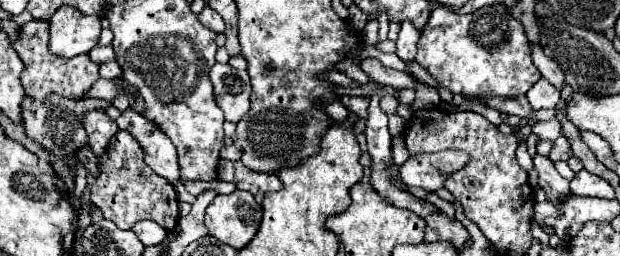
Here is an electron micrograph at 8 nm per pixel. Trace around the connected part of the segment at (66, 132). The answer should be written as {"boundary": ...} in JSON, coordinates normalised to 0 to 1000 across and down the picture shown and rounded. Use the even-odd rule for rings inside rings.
{"boundary":[[[39,371],[35,387],[35,496],[42,512],[42,527],[48,543],[55,543],[58,559],[65,559],[77,598],[84,598],[87,613],[103,613],[106,590],[126,590],[129,574],[135,574],[142,559],[139,543],[139,512],[132,496],[132,457],[139,434],[145,426],[158,426],[161,402],[177,402],[171,387],[106,387],[97,371],[81,371],[71,395],[61,387],[45,387],[45,371]]]}

